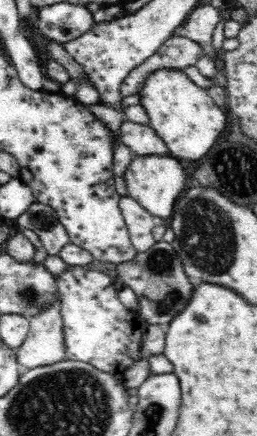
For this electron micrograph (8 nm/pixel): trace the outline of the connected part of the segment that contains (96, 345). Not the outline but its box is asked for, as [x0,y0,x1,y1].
[56,265,146,378]

